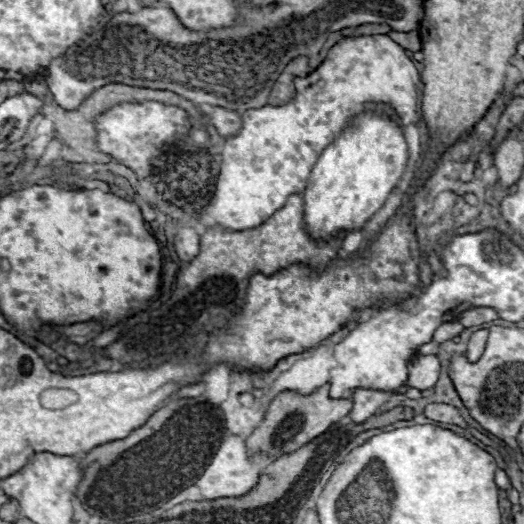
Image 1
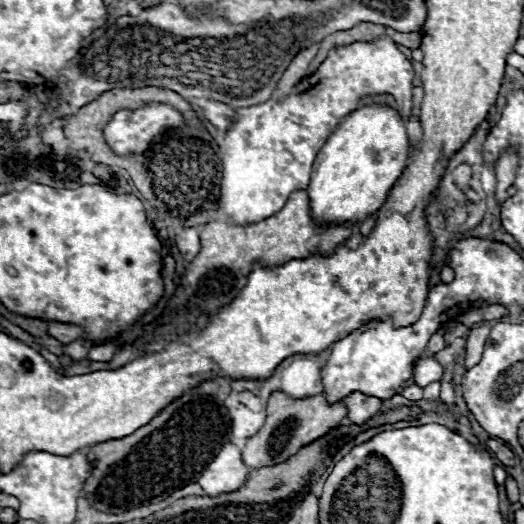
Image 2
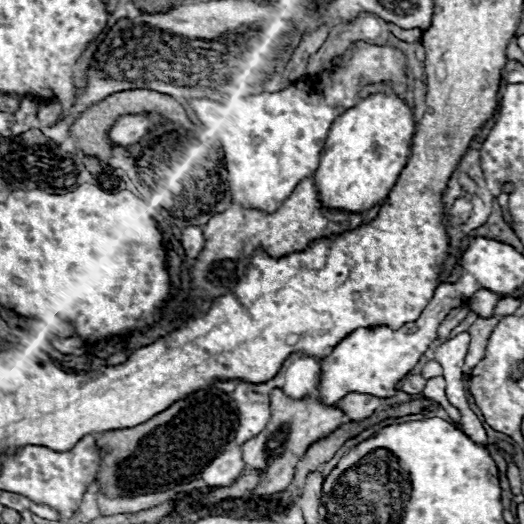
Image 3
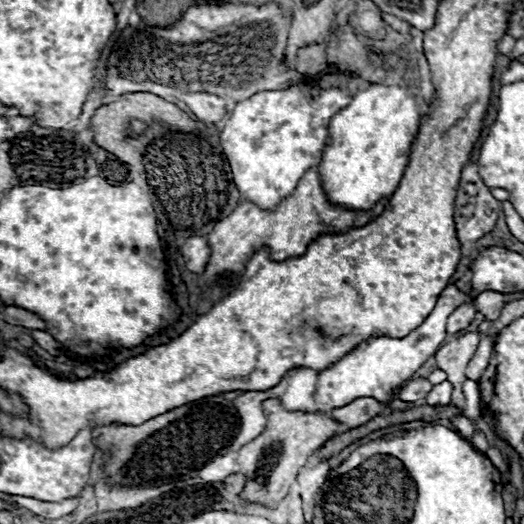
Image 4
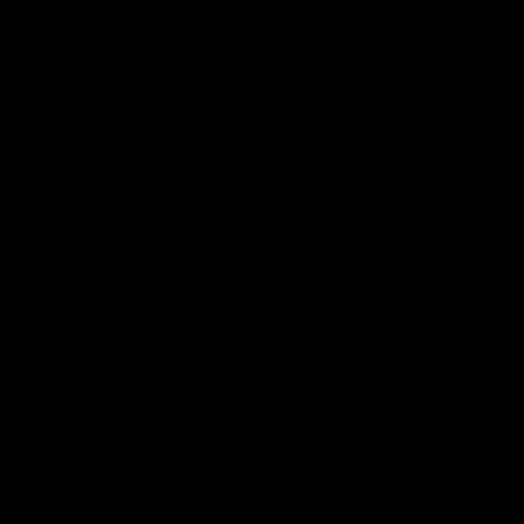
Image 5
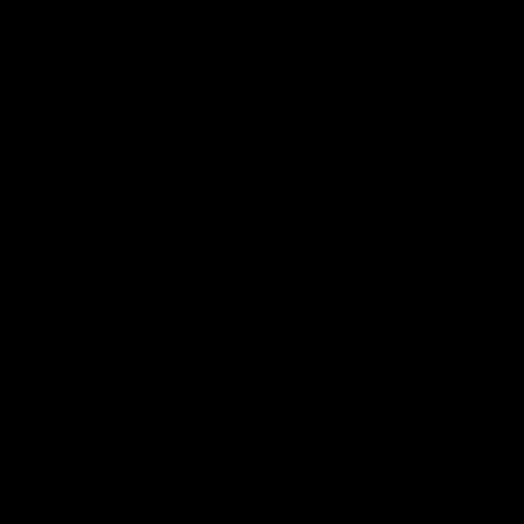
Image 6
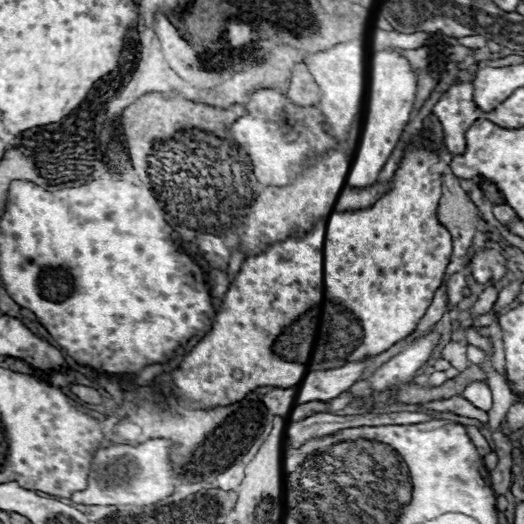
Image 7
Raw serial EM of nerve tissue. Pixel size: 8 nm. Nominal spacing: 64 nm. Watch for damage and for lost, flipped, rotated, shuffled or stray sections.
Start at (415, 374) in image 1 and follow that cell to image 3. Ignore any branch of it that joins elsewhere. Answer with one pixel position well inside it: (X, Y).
(433, 368)

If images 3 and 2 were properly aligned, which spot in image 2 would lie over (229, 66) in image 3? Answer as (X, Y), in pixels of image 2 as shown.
(231, 61)

